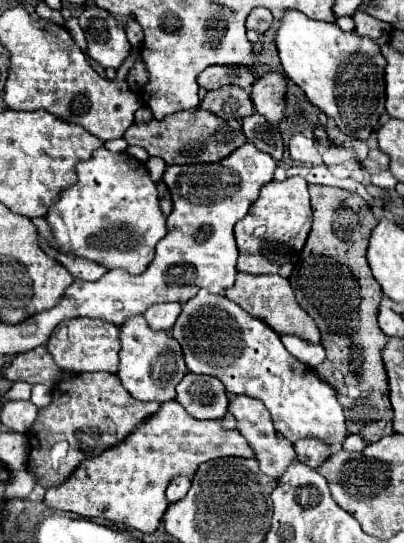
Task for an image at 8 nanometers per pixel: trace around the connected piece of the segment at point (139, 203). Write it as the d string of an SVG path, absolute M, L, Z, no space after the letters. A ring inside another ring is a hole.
M99 147L91 159L79 161L75 171L77 181L59 193L45 215L53 249L69 257L95 261L109 271L123 269L141 275L151 265L157 243L167 235L157 187L147 167L129 153L111 153Z

